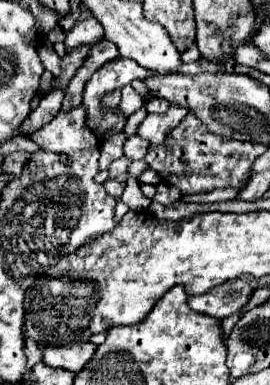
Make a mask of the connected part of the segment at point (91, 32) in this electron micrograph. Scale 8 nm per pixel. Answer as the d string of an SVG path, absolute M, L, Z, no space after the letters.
M90 17L90 19L78 21L68 31L64 45L66 45L66 51L72 51L74 47L80 47L80 45L94 45L100 39L104 39L104 29L94 17Z

